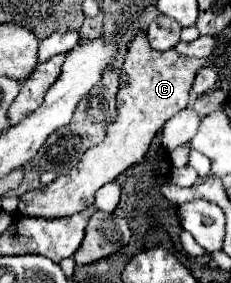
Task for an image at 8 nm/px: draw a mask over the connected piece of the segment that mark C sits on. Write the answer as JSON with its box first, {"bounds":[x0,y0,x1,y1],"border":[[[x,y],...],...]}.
{"bounds":[18,32,214,218],"border":[[[138,32],[138,36],[130,42],[128,46],[128,54],[126,54],[126,62],[122,66],[122,86],[118,92],[118,118],[114,124],[108,126],[108,136],[102,144],[92,146],[82,160],[78,162],[78,166],[74,170],[70,170],[66,176],[58,176],[52,184],[48,184],[46,188],[36,188],[30,192],[24,192],[20,196],[18,202],[18,212],[22,216],[34,216],[34,218],[64,218],[64,216],[74,216],[82,210],[86,210],[88,206],[94,204],[94,194],[98,188],[102,188],[108,182],[114,182],[116,176],[120,176],[124,170],[128,170],[132,164],[140,162],[152,142],[152,138],[156,136],[156,132],[164,126],[166,120],[170,120],[174,114],[178,114],[182,108],[188,106],[188,94],[190,88],[194,84],[194,76],[198,74],[198,70],[202,66],[210,66],[214,64],[212,58],[206,60],[196,60],[196,58],[186,58],[180,56],[174,48],[166,50],[166,52],[158,52],[154,48],[150,48],[146,34]]]}

